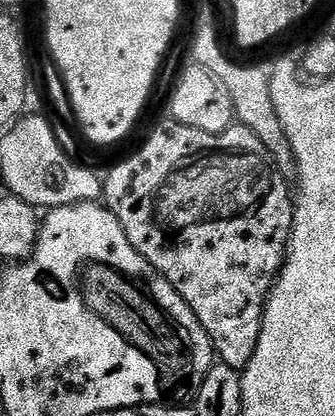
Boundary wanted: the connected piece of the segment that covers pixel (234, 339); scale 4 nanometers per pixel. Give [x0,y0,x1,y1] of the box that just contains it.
[103,118,294,370]

